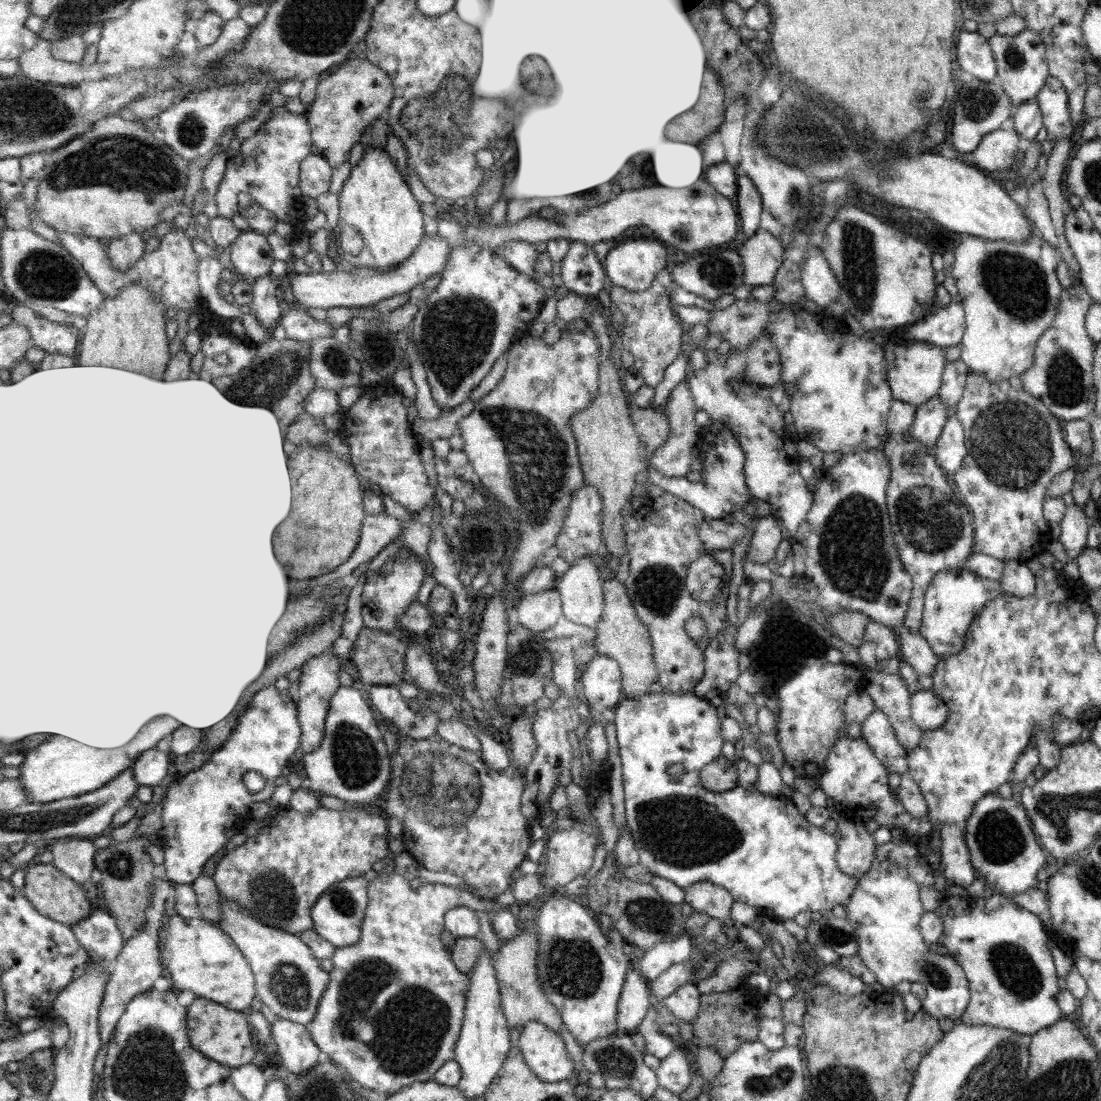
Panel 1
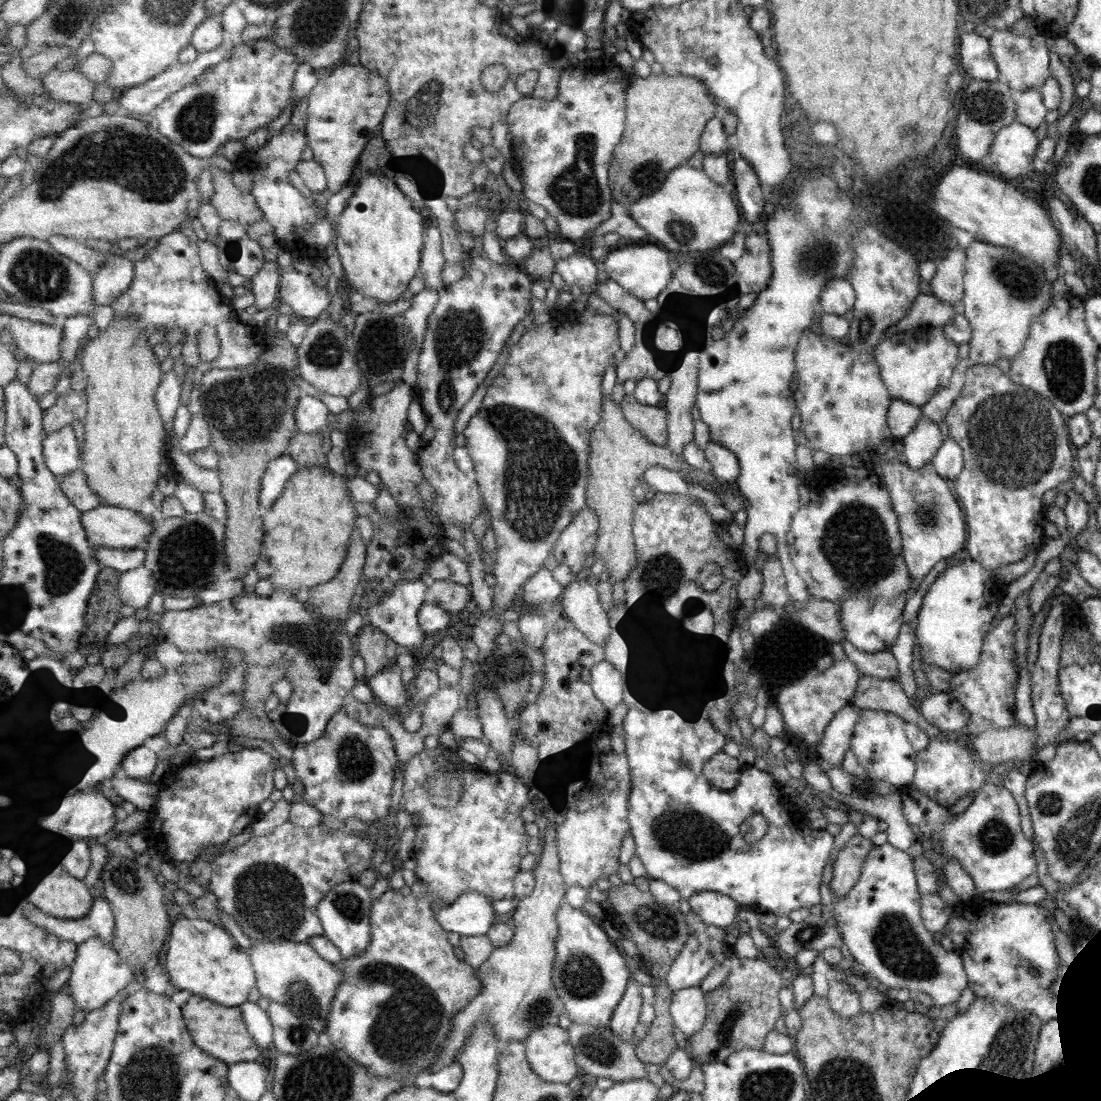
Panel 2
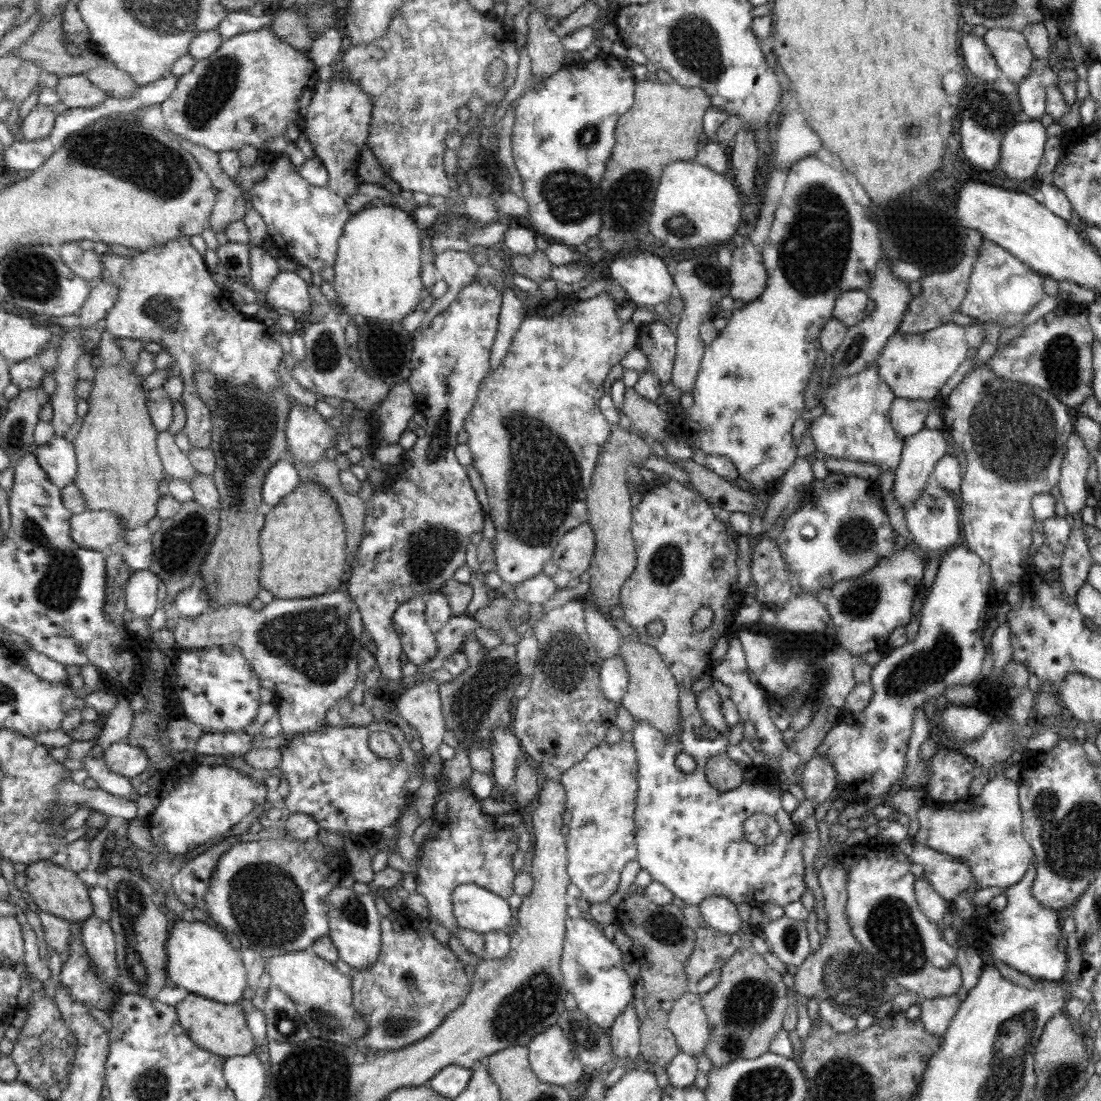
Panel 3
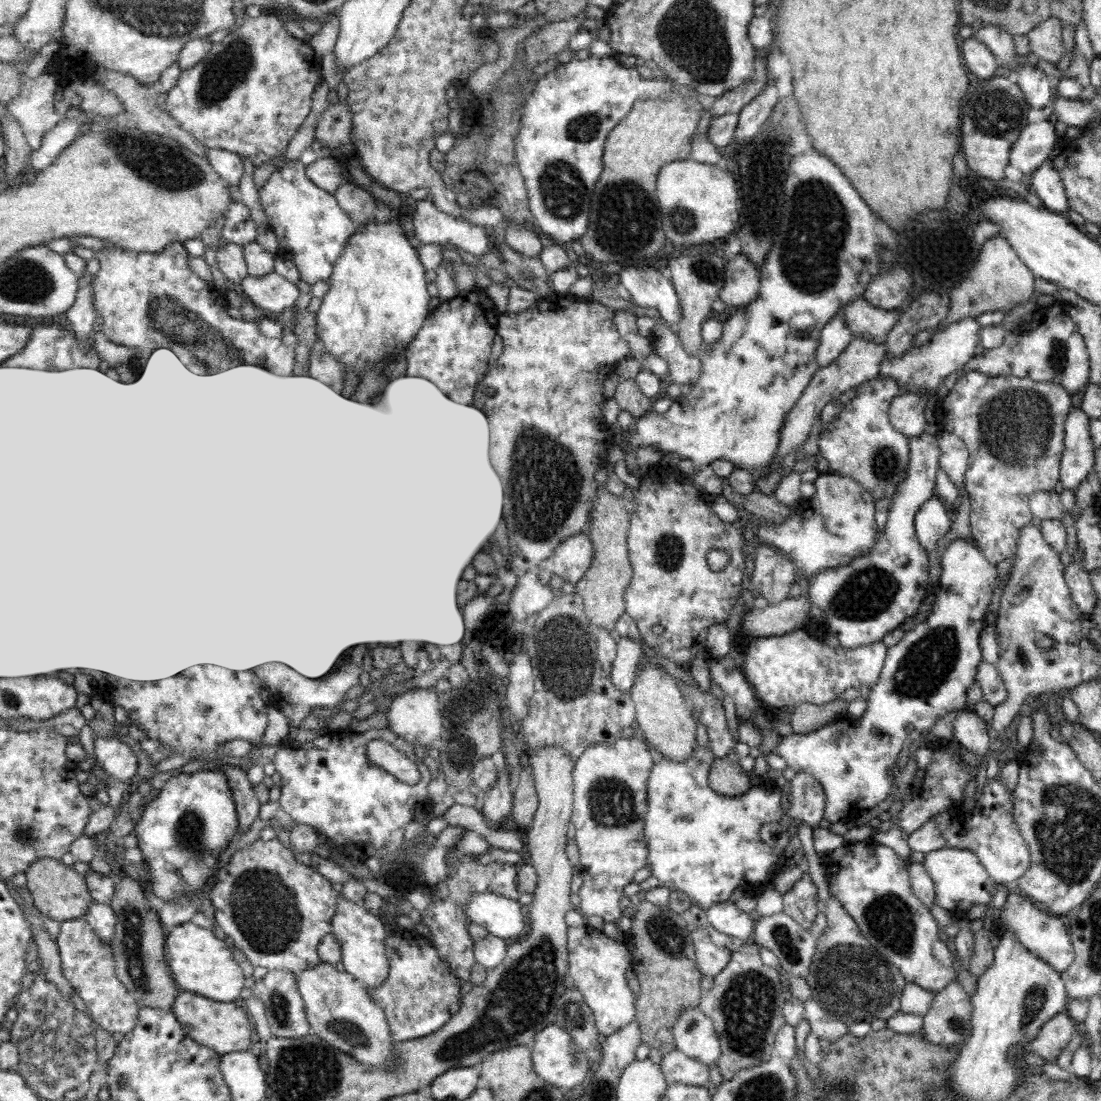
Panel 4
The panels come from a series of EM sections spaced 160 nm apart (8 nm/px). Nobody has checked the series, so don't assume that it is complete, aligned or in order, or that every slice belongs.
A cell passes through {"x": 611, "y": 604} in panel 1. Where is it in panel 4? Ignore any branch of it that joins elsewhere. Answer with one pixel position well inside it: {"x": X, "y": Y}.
{"x": 660, "y": 712}

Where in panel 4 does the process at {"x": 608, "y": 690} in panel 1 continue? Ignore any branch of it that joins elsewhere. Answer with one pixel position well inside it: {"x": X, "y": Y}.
{"x": 629, "y": 655}

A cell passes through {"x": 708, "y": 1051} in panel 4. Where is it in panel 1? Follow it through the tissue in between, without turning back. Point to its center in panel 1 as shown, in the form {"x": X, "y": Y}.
{"x": 684, "y": 1004}

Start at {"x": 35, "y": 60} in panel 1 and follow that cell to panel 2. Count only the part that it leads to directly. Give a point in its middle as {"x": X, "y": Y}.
{"x": 73, "y": 87}

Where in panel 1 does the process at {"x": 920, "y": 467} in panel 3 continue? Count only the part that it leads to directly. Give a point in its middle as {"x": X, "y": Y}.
{"x": 930, "y": 418}

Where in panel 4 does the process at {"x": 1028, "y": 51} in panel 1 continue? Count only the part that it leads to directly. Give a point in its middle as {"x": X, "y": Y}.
{"x": 999, "y": 42}

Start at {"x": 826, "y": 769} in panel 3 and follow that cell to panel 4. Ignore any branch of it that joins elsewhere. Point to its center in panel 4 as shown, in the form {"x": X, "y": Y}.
{"x": 806, "y": 800}

